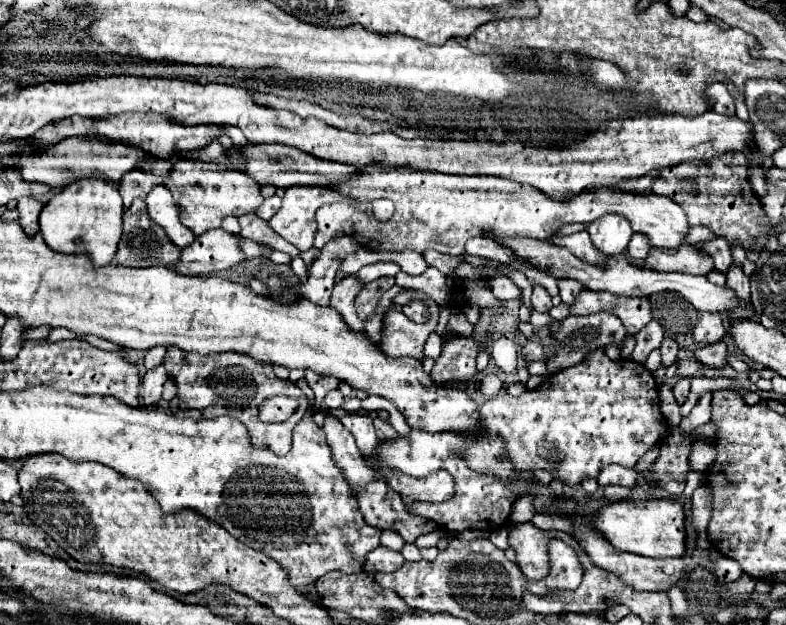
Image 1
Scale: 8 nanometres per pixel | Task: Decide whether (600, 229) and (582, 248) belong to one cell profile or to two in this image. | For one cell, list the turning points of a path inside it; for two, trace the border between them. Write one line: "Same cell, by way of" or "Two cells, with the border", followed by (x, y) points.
Two cells, with the border (586, 230), (589, 233), (589, 236), (591, 237), (591, 242), (593, 243), (593, 246), (597, 250), (599, 250), (601, 254), (604, 254), (608, 257)

